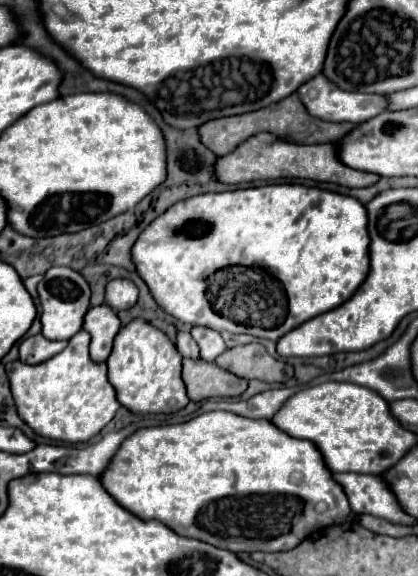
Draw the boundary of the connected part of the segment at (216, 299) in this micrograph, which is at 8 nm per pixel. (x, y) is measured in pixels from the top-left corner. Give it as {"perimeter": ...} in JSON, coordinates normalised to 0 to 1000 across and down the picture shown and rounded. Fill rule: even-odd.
{"perimeter":[[[679,318],[536,335],[488,335],[416,352],[402,366],[392,366],[392,373],[378,373],[325,415],[316,429],[316,453],[368,523],[416,554],[512,575],[598,578],[622,589],[665,592],[737,554],[794,540],[813,526],[833,523],[861,491],[871,491],[880,477],[885,425],[876,391],[880,370],[856,345],[761,325]],[[593,533],[608,533],[598,547],[589,547]]]}

